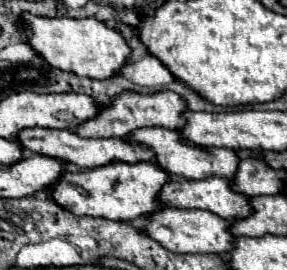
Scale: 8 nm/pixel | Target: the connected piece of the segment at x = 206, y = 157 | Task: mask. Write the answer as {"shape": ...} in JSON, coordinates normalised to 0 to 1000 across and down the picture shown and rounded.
{"shape":[[[484,474],[484,489],[456,489],[436,519],[484,519],[484,533],[512,533],[540,563],[540,607],[568,622],[596,652],[638,652],[652,667],[707,667],[721,652],[777,652],[812,659],[826,630],[833,585],[798,548],[700,548],[679,533],[652,533],[610,481],[575,474]]]}

